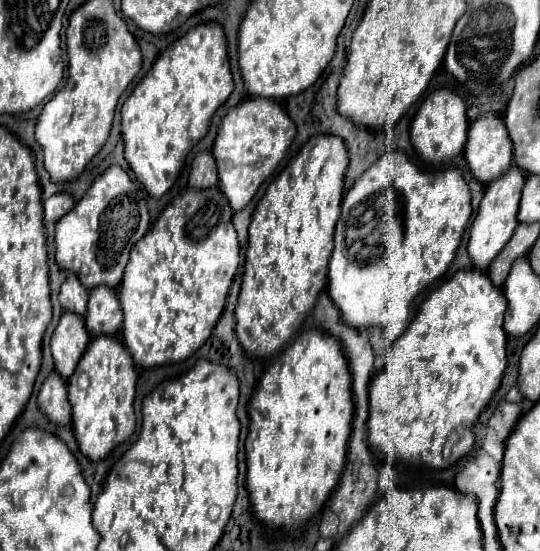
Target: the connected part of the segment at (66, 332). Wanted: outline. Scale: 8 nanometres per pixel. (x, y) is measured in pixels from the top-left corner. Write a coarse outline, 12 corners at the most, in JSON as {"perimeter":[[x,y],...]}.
{"perimeter":[[63,314],[51,352],[69,378],[91,334],[77,314]]}

